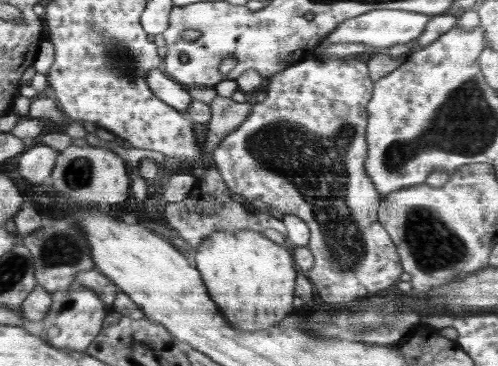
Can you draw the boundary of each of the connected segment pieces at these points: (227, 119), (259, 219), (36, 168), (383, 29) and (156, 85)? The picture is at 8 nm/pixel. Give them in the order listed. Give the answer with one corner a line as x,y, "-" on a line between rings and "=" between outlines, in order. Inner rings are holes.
216,95
210,102
210,110
211,118
208,121
206,140
200,145
204,153
214,151
214,148
228,137
230,132
240,127
240,124
252,113
252,105
247,101
239,103
234,102
231,97
=
216,167
206,170
205,174
196,179
196,184
192,191
178,203
168,203
164,209
166,221
170,228
178,231
180,238
188,244
198,247
202,239
212,235
216,231
238,231
252,230
266,233
269,228
281,232
286,232
286,227
282,220
275,218
267,212
266,208
261,208
257,212
251,213
242,204
234,202
229,196
228,190
222,176
=
34,145
17,157
18,173
32,184
45,183
55,169
59,152
45,145
=
372,10
358,15
352,20
344,20
332,31
330,40
323,40
324,44
320,44
320,48
324,49
326,45
330,45
328,42
366,44
366,46
372,46
374,50
390,48
394,44
406,44
406,42
411,44
422,34
429,18
430,15
405,10
=
163,68
151,71
147,76
147,83
156,97
180,112
186,113
188,106
193,101
188,93
188,88
169,77

